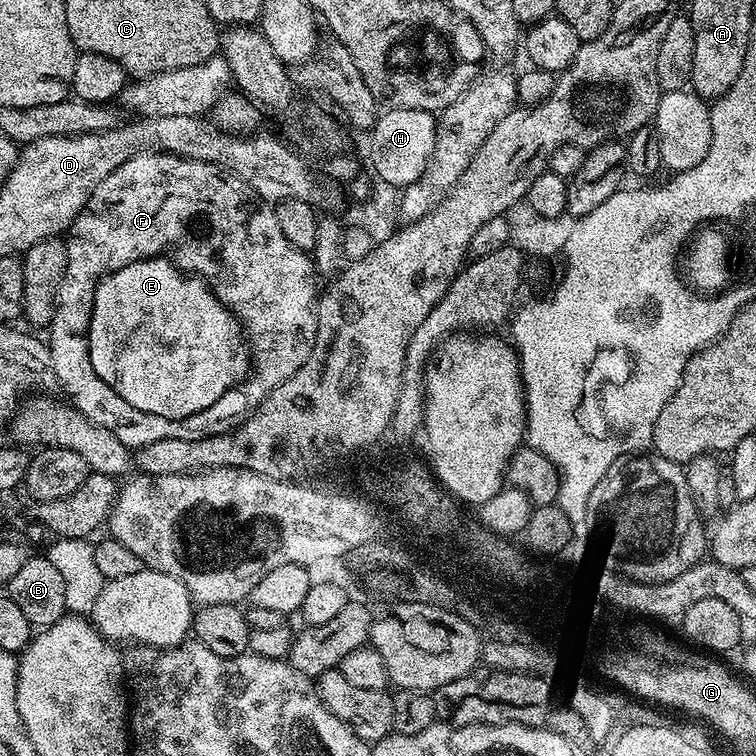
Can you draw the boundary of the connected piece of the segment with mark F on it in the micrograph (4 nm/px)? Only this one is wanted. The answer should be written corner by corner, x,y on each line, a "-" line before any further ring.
146,150
115,168
92,191
86,206
68,229
66,243
66,274
56,291
56,309
46,332
50,369
56,375
61,390
68,395
67,403
95,424
114,422
114,416
124,416
126,402
124,398
114,394
114,390
106,386
106,382
102,382
98,374
94,374
88,353
88,323
94,290
109,272
116,272
134,260
161,255
165,251
163,248
176,244
174,263
177,268
207,280
208,284
216,284
216,272
220,272
220,295
217,298
223,303
226,300
236,300
236,296
232,296
232,288
228,288
228,284
236,284
232,276
244,276
244,272
260,272
260,276
264,276
264,272
284,272
284,256
288,245
286,234
282,234
282,229
278,226
273,205
261,200
245,180
225,172
217,164
187,160
170,152
151,150

